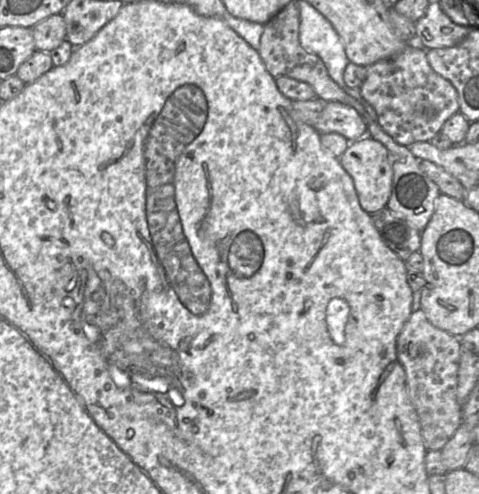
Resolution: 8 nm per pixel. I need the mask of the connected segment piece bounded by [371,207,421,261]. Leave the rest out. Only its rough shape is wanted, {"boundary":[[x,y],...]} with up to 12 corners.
{"boundary":[[387,207],[371,214],[382,241],[403,261],[421,232]]}

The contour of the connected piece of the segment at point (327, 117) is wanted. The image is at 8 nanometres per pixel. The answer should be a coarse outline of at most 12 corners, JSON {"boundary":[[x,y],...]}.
{"boundary":[[325,104],[313,127],[319,134],[339,133],[349,142],[368,130],[355,109]]}

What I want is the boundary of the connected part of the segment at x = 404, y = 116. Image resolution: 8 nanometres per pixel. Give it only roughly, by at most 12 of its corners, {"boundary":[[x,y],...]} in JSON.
{"boundary":[[415,42],[366,66],[362,97],[397,143],[430,141],[459,112]]}

